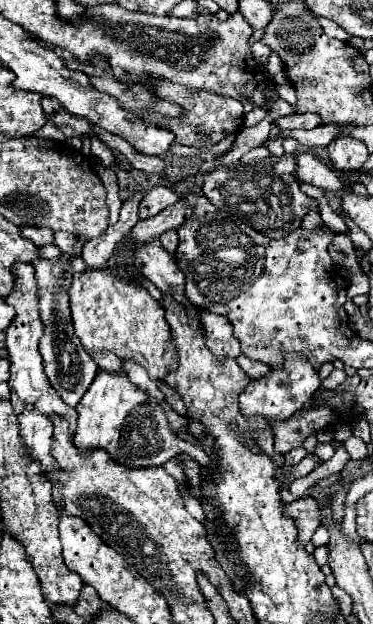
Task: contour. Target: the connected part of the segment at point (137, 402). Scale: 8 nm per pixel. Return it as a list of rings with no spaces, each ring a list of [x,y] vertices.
[[[100,371],[86,395],[76,405],[76,411],[78,429],[74,435],[74,443],[76,449],[80,449],[80,455],[92,455],[94,449],[102,449],[108,451],[108,455],[112,455],[116,463],[124,463],[124,467],[158,467],[176,453],[186,453],[202,465],[206,465],[208,461],[208,455],[200,445],[194,447],[184,439],[172,435],[172,431],[168,429],[168,419],[156,405],[156,401],[138,391],[122,373]]]

